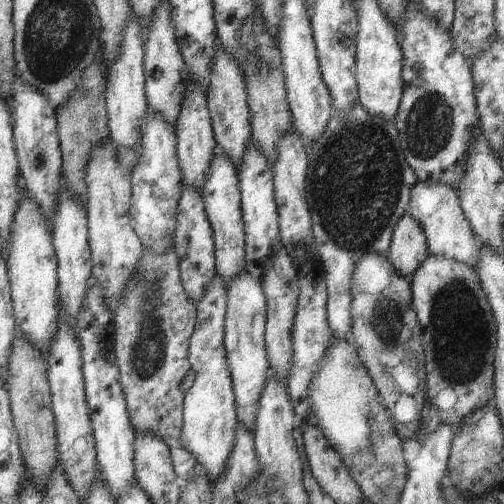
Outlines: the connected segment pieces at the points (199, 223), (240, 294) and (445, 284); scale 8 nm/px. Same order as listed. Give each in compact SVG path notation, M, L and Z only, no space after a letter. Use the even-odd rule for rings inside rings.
M183 182L183 196L179 202L179 214L177 214L176 250L179 262L181 262L181 277L185 286L185 294L189 296L189 302L197 304L199 296L203 296L205 288L211 284L213 270L216 270L215 255L213 254L212 228L204 212L204 202L200 192L193 186L187 186Z
M246 267L237 274L226 292L225 302L225 354L229 354L229 371L231 372L232 392L235 396L236 422L245 430L253 429L257 400L269 372L264 350L264 323L266 299L257 278L249 274Z
M428 254L411 274L411 308L421 328L425 397L437 406L441 422L459 425L487 403L493 379L496 324L473 268L463 262Z

